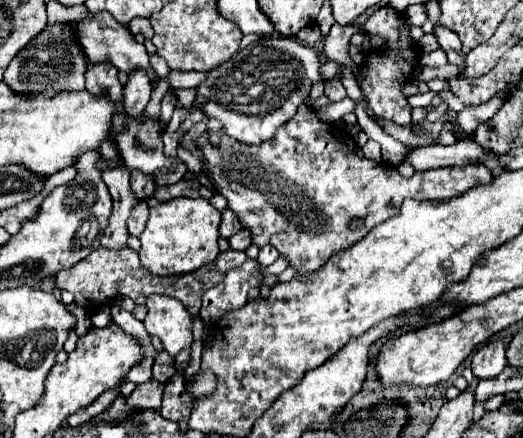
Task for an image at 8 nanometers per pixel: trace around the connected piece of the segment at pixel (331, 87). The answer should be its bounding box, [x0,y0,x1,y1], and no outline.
[325,77,347,103]

